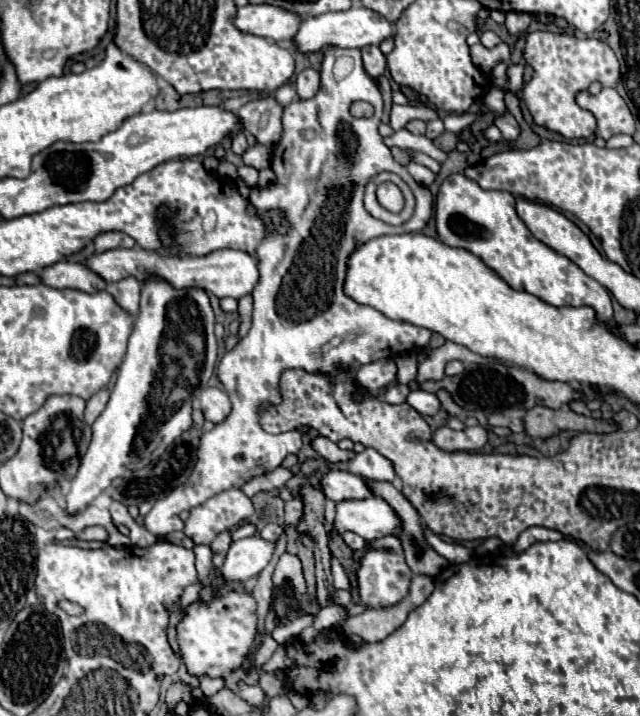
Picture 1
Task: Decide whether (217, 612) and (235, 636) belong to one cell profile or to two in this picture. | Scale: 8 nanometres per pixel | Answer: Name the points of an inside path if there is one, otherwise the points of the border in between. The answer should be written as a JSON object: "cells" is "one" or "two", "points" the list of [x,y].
{"cells":"one","points":[[224,628]]}

